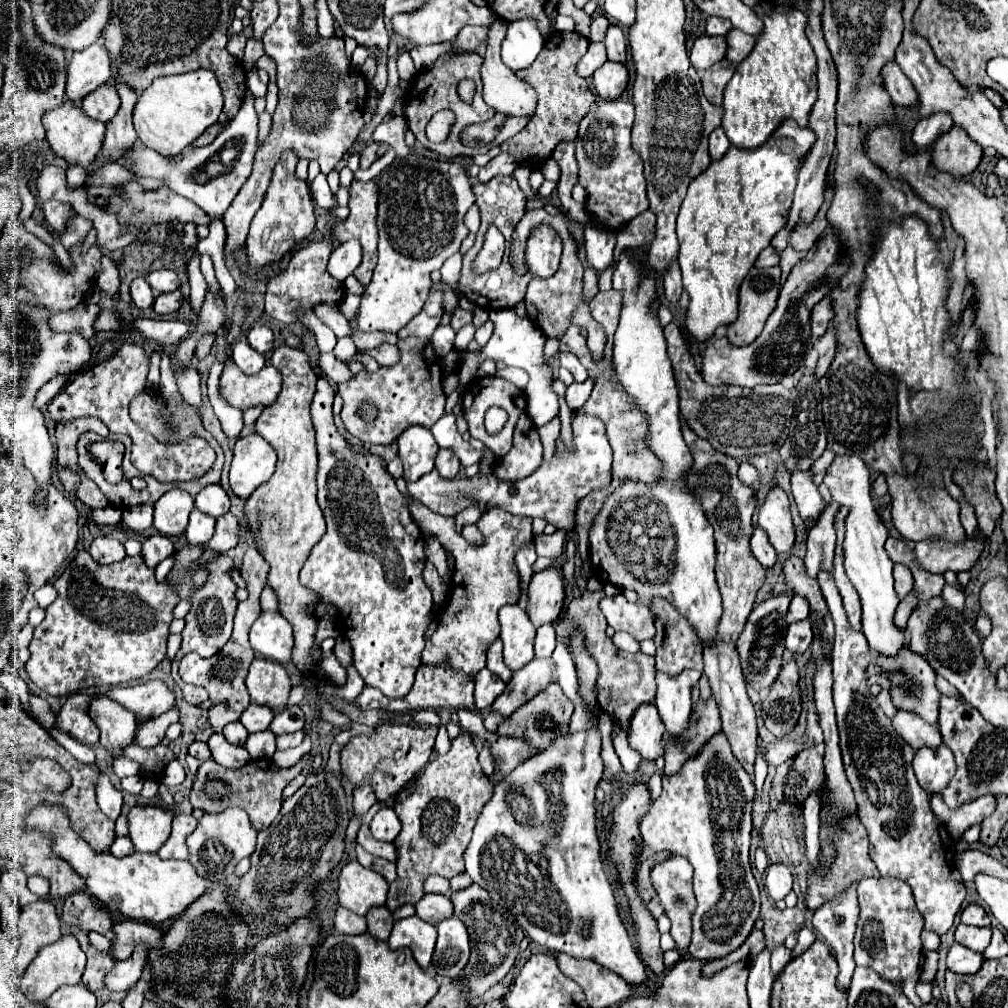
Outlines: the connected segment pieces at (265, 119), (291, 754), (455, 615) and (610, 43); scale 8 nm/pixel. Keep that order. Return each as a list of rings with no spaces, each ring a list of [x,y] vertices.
[[[267,112],[259,114],[259,134],[258,134],[258,145],[261,145],[263,140],[267,137],[271,129],[272,117]]]
[[[304,729],[304,733],[306,733],[306,737],[304,737],[304,741],[302,741],[296,749],[286,749],[286,751],[282,751],[282,753],[274,753],[272,759],[274,759],[274,763],[276,763],[280,769],[288,769],[288,767],[296,765],[296,763],[302,759],[302,755],[310,751],[310,747],[312,747],[312,743],[310,743],[310,731]]]
[[[406,495],[404,501],[416,525],[424,533],[432,533],[454,557],[454,573],[450,577],[452,593],[448,603],[438,609],[438,615],[432,617],[426,629],[422,665],[450,665],[452,669],[462,671],[468,679],[474,681],[476,673],[486,667],[488,647],[500,635],[498,609],[502,605],[516,604],[516,599],[520,597],[520,581],[514,557],[522,547],[534,545],[532,519],[510,515],[500,507],[492,507],[476,523],[478,531],[482,533],[482,543],[474,545],[456,531],[456,517],[438,515],[416,501],[412,495]]]
[[[610,25],[606,33],[606,49],[608,49],[608,61],[626,63],[626,39],[618,25]]]

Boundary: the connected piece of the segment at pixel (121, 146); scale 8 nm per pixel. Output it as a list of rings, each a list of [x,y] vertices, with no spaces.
[[[112,65],[112,81],[114,81],[114,87],[116,87],[120,99],[122,99],[122,105],[120,105],[118,113],[106,123],[106,139],[104,139],[102,153],[106,157],[118,159],[120,151],[126,151],[136,141],[136,131],[132,125],[132,109],[136,105],[138,95],[132,87],[122,83],[120,71],[116,65]]]

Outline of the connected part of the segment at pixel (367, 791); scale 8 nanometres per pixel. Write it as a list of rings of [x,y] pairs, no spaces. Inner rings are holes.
[[[370,787],[354,789],[354,813],[368,813],[368,809],[374,805],[376,797],[372,795]]]

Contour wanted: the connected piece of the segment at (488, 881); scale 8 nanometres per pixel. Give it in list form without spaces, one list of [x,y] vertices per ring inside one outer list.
[[[596,727],[558,737],[552,747],[520,763],[502,783],[494,785],[494,795],[476,821],[472,839],[464,851],[466,873],[490,893],[494,903],[516,917],[534,943],[574,959],[596,961],[618,973],[632,987],[642,987],[648,981],[648,969],[634,951],[628,931],[618,915],[596,835],[594,789],[602,771],[600,735]]]

